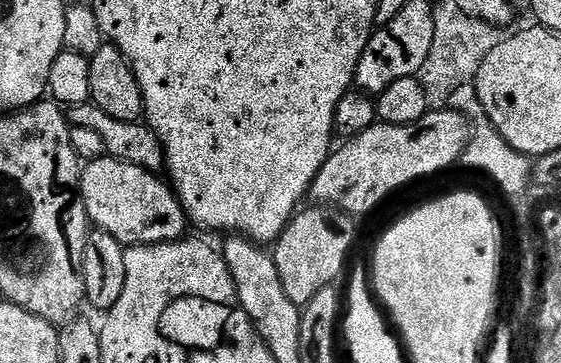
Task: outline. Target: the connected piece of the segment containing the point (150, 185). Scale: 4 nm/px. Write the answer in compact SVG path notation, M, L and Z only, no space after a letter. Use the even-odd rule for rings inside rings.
M97 159L85 164L82 172L82 200L86 206L86 218L97 230L112 233L116 241L126 247L140 247L148 243L169 243L187 234L188 220L169 182L158 180L159 176L143 167L128 165L119 159Z

